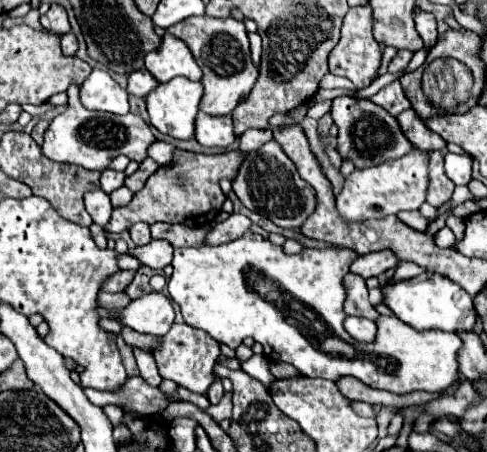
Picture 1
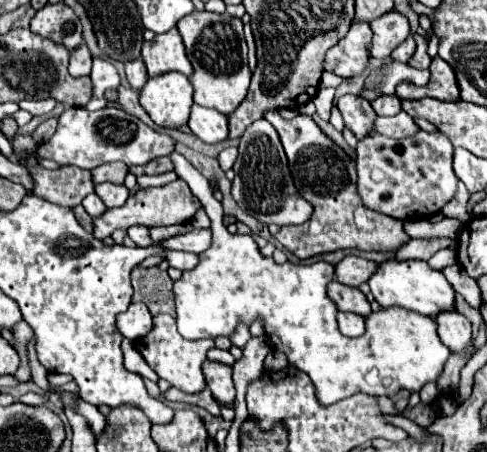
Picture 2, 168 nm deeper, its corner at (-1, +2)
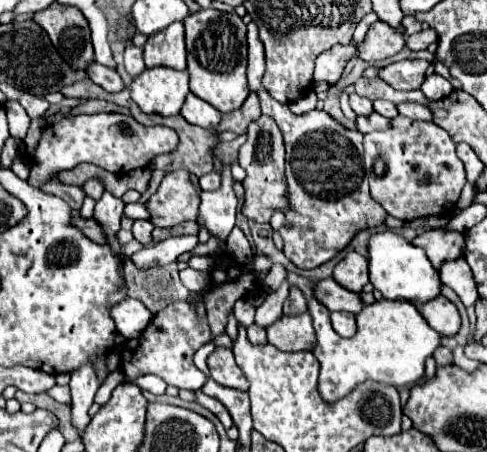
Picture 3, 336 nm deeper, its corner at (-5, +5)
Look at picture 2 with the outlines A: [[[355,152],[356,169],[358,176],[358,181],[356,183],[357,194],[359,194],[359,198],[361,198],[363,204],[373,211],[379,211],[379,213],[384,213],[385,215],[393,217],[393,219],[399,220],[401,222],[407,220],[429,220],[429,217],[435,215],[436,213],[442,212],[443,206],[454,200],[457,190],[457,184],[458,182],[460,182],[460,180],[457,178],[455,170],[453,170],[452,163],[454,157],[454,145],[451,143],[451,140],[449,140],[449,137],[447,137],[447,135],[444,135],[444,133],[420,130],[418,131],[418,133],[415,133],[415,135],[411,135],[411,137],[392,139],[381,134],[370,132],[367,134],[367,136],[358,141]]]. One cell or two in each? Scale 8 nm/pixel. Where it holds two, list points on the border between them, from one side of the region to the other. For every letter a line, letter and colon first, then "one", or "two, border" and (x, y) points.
A: one

